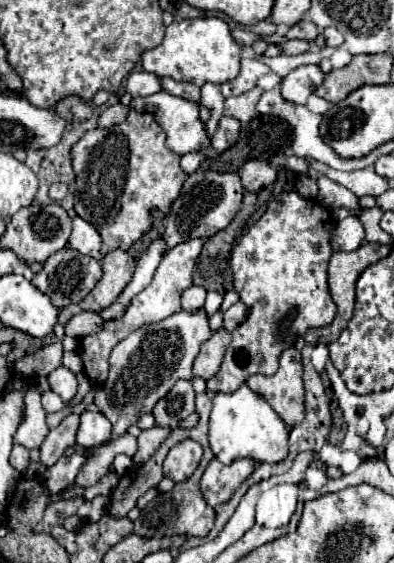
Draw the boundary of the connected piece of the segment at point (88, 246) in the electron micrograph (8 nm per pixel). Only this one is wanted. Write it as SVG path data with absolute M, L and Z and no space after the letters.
M82 217L72 219L72 235L70 235L68 247L72 247L74 251L78 251L82 255L88 255L88 257L94 257L96 261L100 261L102 259L100 243L102 241L100 241L98 231L88 221L84 221Z

